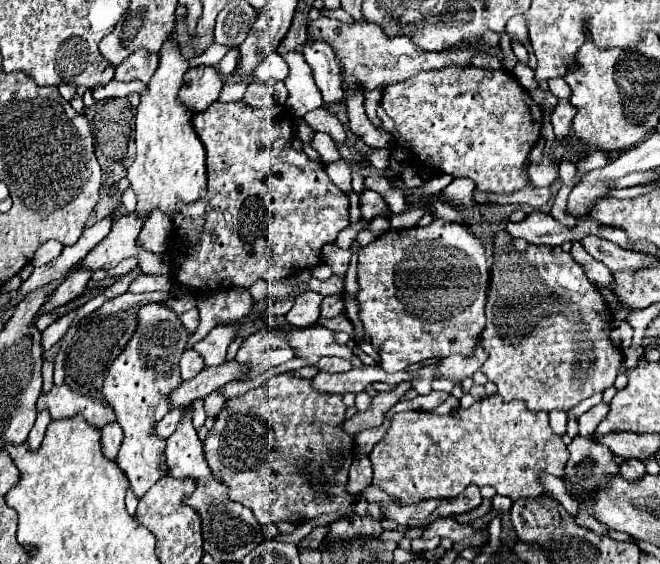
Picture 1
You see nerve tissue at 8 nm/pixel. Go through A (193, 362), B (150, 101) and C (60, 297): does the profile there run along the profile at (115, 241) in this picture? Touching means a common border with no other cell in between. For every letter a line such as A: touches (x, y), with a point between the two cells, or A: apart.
A: apart
B: touches (138, 216)
C: touches (85, 267)

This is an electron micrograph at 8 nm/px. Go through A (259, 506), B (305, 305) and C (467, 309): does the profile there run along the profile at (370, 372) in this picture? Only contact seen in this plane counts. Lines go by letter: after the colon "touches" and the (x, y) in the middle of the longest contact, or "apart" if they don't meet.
A: touches (322, 392)
B: apart
C: touches (389, 372)

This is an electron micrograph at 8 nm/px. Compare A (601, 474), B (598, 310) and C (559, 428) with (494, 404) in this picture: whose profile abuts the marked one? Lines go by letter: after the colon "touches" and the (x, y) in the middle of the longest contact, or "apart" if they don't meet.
A: touches (566, 462)
B: touches (522, 403)
C: touches (551, 427)

